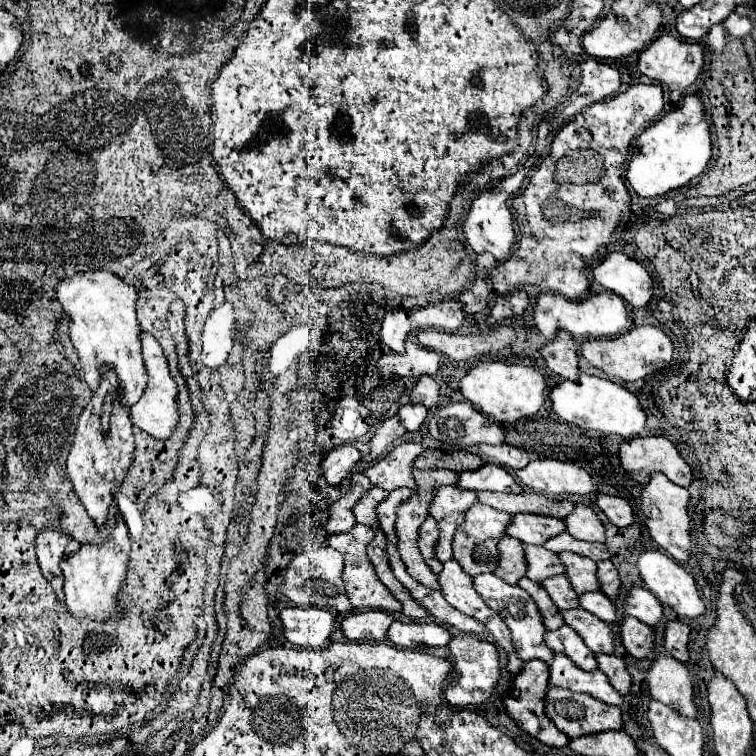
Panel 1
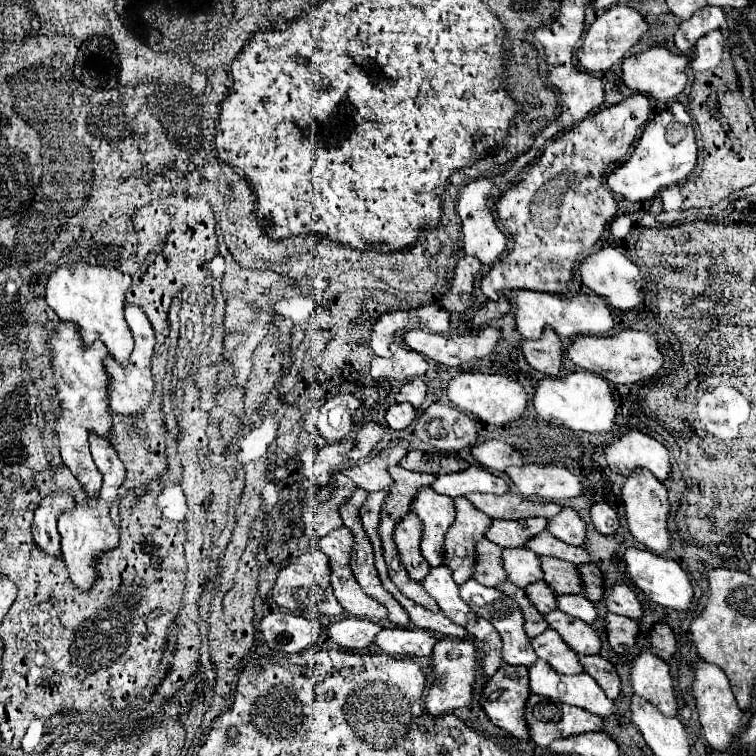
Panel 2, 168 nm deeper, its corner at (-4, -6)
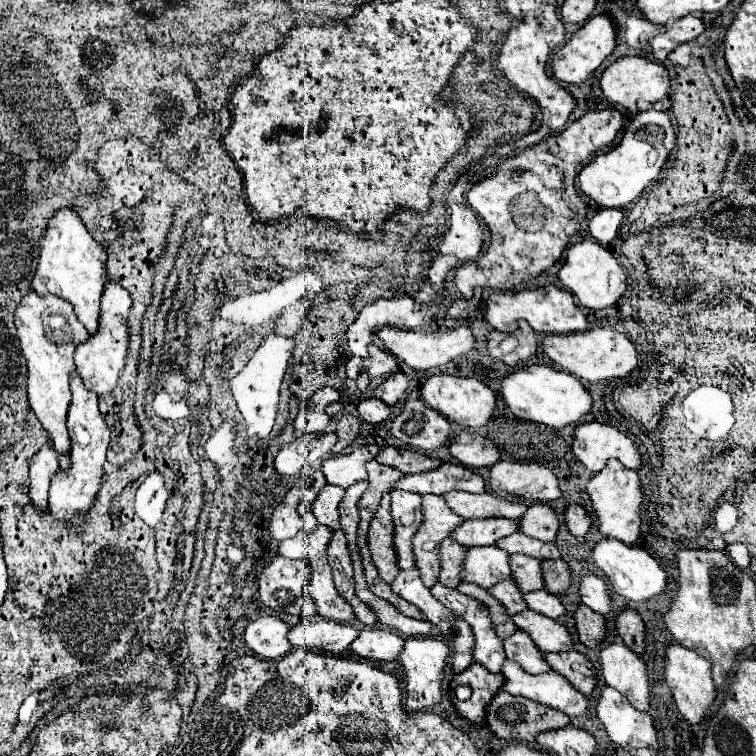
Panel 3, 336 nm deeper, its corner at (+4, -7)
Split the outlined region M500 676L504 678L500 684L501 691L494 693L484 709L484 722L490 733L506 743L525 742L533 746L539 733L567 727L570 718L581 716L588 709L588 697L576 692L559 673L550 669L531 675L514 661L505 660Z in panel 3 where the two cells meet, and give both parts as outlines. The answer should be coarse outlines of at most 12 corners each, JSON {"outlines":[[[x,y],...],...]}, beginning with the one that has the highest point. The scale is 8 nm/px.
{"outlines":[[[514,661],[500,669],[500,690],[570,718],[585,714],[588,697],[559,673],[531,675]],[[500,691],[484,709],[490,733],[533,746],[570,717]]]}

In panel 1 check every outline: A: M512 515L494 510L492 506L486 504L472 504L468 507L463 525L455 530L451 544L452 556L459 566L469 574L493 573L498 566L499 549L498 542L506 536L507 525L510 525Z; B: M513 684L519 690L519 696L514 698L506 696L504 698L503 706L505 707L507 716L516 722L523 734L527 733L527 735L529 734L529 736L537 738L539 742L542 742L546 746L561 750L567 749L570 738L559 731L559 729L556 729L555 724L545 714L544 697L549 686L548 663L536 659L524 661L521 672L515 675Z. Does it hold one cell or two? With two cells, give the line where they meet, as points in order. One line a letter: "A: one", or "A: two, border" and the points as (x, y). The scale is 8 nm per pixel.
A: one
B: one

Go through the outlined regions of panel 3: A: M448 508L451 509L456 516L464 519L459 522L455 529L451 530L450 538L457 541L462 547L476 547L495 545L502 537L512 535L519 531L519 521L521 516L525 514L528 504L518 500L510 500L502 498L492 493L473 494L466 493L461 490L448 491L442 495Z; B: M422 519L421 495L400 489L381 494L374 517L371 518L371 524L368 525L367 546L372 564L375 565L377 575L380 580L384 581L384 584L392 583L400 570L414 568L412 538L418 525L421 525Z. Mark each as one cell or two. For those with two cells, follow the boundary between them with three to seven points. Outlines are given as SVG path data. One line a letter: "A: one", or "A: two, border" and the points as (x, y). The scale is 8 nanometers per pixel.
A: two, border (464, 520), (487, 517), (504, 517), (517, 520)
B: two, border (390, 492), (389, 512), (393, 525), (391, 546), (394, 549), (395, 564), (399, 570)

